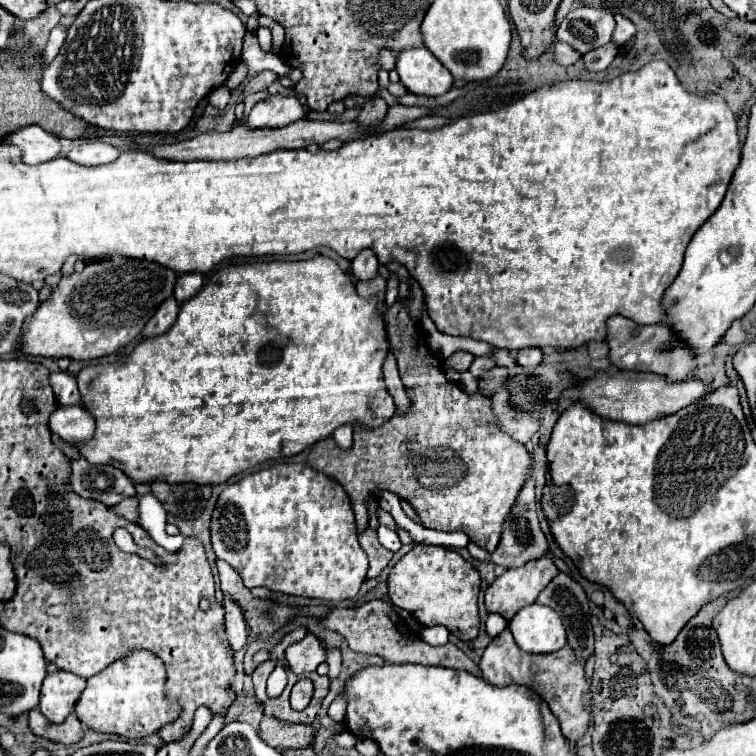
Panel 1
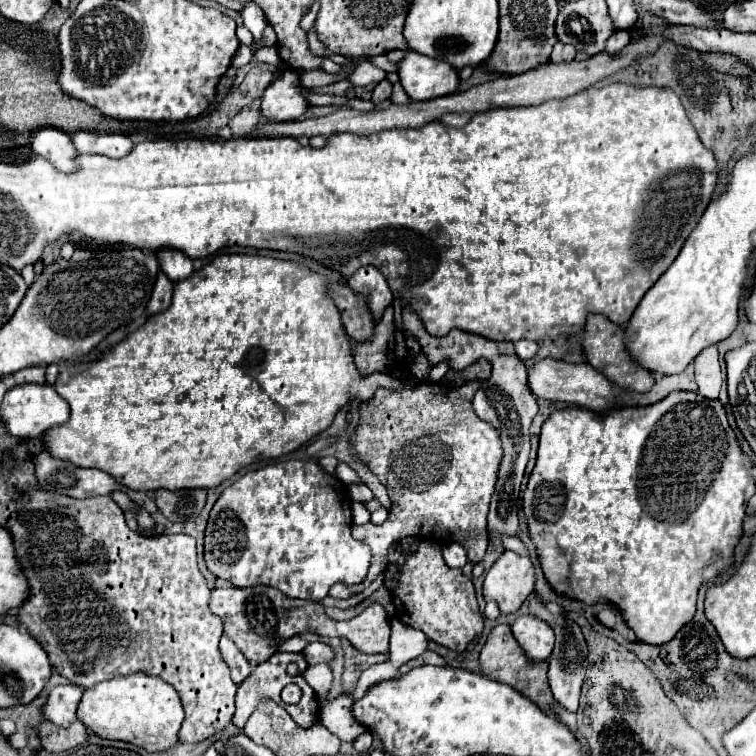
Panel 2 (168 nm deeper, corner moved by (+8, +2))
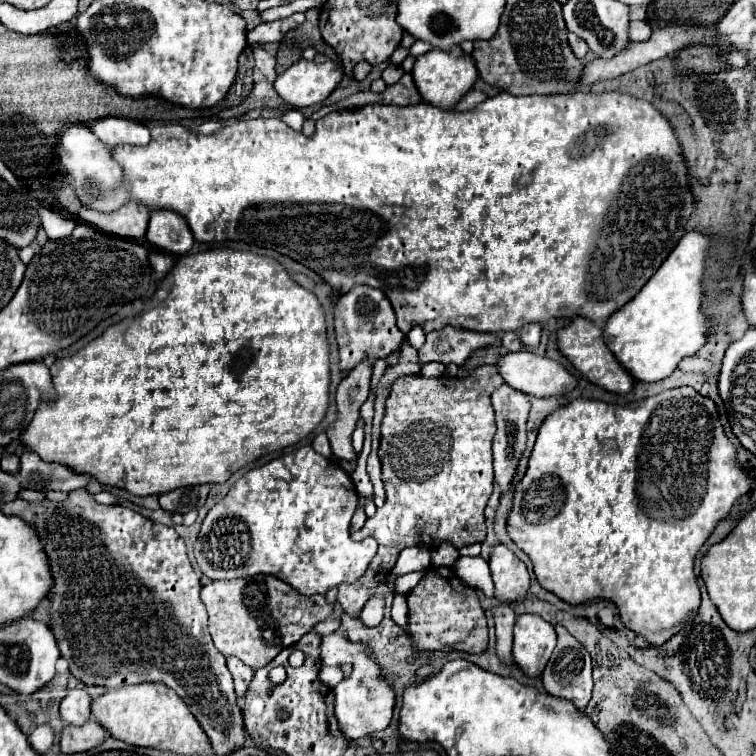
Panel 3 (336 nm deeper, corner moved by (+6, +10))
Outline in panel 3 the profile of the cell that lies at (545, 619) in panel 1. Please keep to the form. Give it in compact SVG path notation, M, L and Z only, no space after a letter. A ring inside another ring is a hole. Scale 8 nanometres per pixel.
M524 613L516 617L512 655L526 675L530 677L540 675L554 647L556 647L556 633L552 623L544 621L540 615L534 613Z

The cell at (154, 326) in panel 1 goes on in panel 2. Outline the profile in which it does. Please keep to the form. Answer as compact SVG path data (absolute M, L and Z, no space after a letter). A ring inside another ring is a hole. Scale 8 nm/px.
M160 271L158 273L158 281L154 285L154 293L150 297L150 305L148 305L148 313L150 315L160 313L160 311L164 311L170 305L170 301L172 301L172 287L174 287L172 281L166 277L164 271Z

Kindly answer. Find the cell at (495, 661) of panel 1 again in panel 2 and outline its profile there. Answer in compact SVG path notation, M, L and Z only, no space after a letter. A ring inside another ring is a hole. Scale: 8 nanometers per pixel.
M496 625L492 629L492 633L488 635L488 641L480 653L480 665L482 665L482 673L488 675L490 679L494 681L500 681L500 683L506 683L514 689L518 689L520 693L524 693L530 701L534 701L538 707L546 707L550 709L556 701L550 693L550 687L548 687L548 681L546 681L546 669L548 669L548 663L532 663L526 659L524 651L520 649L520 645L516 643L512 631L510 631L510 625Z

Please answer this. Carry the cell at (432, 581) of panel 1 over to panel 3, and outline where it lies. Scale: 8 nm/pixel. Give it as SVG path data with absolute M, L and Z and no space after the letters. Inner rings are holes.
M428 567L420 583L408 593L408 633L416 649L482 653L488 643L486 615L472 587L462 583L452 567Z

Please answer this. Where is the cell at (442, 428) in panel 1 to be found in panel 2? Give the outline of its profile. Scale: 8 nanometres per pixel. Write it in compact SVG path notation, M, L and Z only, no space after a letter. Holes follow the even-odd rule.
M472 381L456 389L432 383L412 385L400 391L378 389L372 401L360 407L362 423L352 437L352 445L382 485L386 477L392 507L382 525L366 523L354 527L354 537L372 547L372 565L366 581L354 589L334 585L330 597L348 599L362 593L388 569L390 545L400 543L404 537L416 537L418 541L454 541L468 551L472 563L482 561L488 547L488 503L494 493L502 447L496 429L478 419L472 401L468 399L468 393L476 393L480 385L480 381ZM380 535L382 545L380 539L376 539Z

